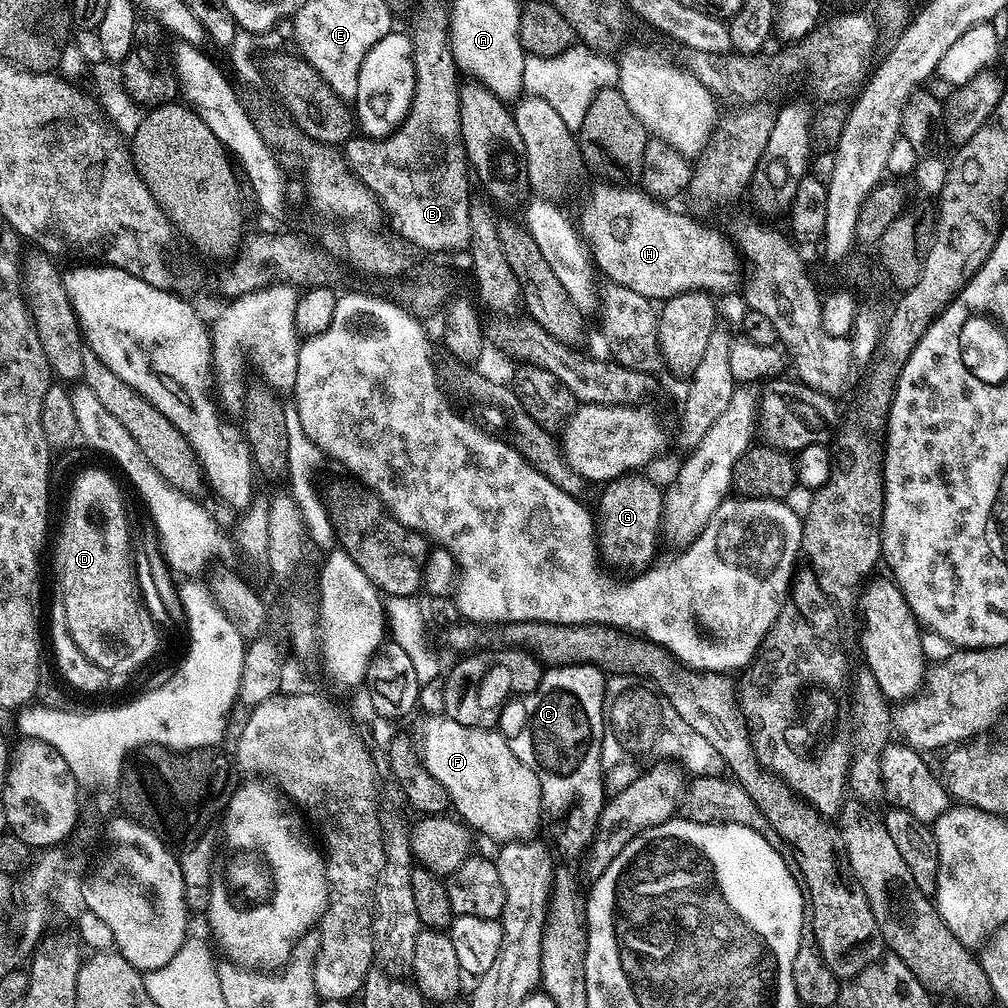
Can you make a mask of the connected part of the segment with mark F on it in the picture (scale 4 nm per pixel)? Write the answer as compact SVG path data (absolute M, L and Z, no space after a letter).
M440 714L428 716L420 724L418 756L426 771L447 790L455 815L479 835L481 832L492 840L500 840L499 842L525 840L537 835L536 827L540 824L540 816L542 817L540 783L530 766L518 762L503 731L462 726L457 720L449 720Z

